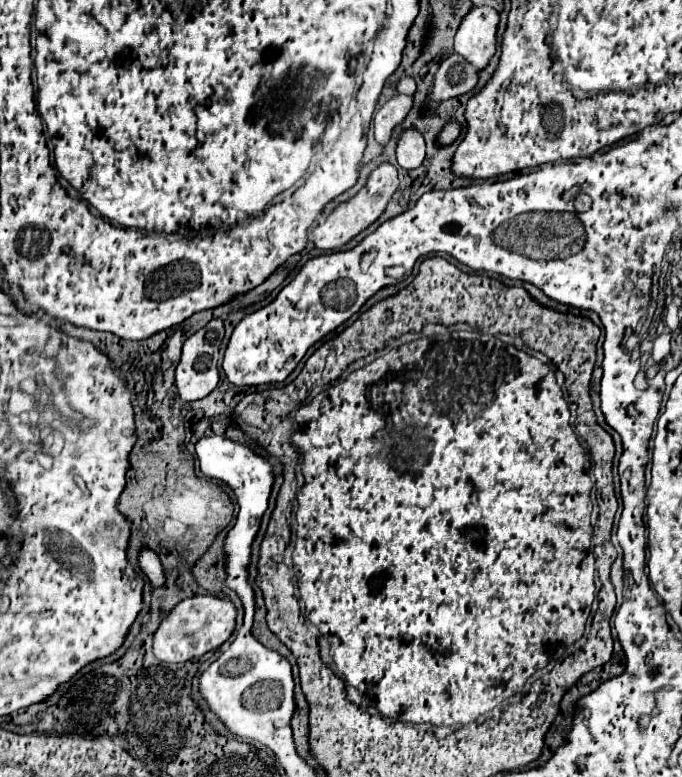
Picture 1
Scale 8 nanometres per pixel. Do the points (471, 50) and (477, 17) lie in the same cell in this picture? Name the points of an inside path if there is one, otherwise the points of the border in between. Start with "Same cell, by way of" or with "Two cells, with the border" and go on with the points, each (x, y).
Same cell, by way of (467, 33)

